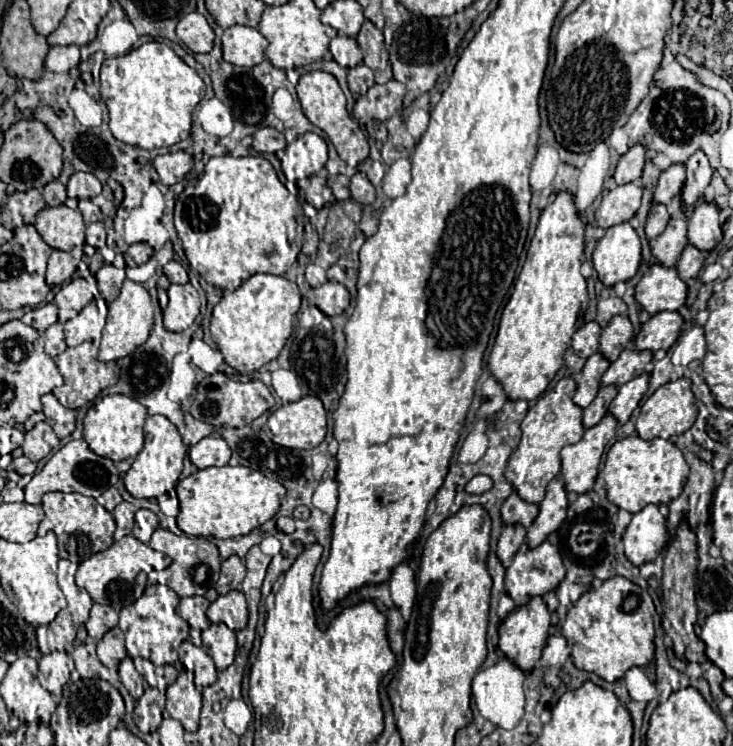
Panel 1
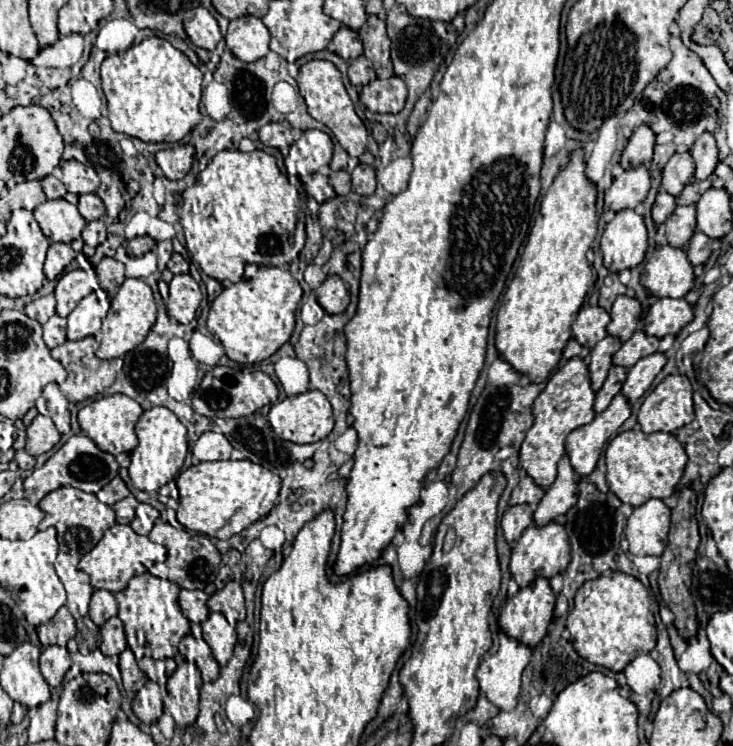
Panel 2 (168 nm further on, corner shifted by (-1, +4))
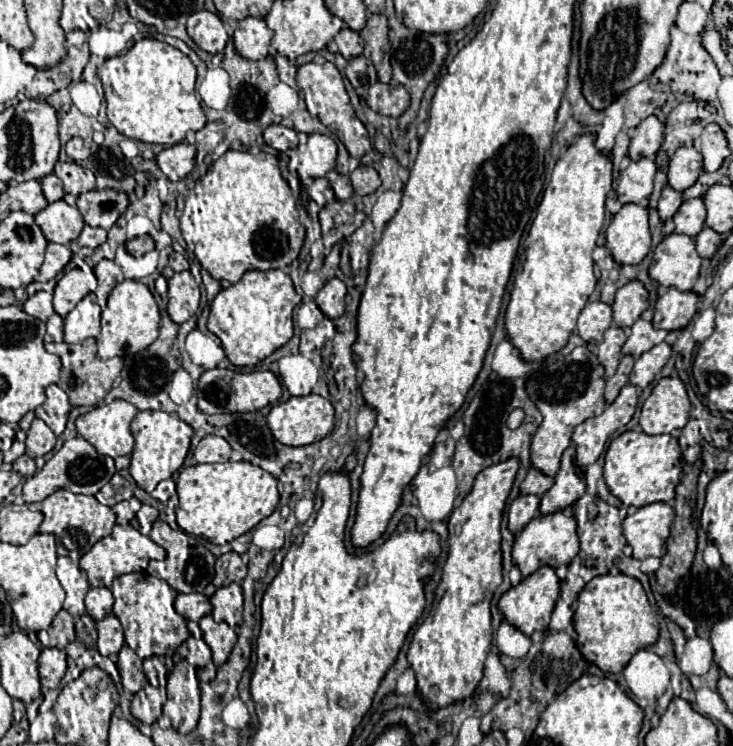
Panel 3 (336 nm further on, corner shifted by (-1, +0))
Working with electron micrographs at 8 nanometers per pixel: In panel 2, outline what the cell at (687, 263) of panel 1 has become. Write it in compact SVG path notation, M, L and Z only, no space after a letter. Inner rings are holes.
M694 232L692 240L690 240L688 248L686 248L688 258L690 258L690 262L692 262L694 266L704 264L704 262L708 260L708 256L710 256L710 244L712 244L712 238L708 238L708 236L702 234L702 232Z

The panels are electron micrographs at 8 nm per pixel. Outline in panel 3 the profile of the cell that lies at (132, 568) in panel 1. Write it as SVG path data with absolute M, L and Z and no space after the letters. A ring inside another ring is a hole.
M116 524L110 536L98 540L92 546L92 550L80 558L80 568L88 574L88 582L92 586L110 588L114 578L118 578L122 574L130 574L130 572L142 572L148 568L150 560L164 560L164 558L166 558L166 552L156 542L152 542L148 536L140 534L132 526L118 526Z

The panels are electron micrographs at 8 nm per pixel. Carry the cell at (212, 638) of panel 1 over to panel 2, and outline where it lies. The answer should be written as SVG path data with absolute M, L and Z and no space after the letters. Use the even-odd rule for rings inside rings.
M210 612L210 616L202 622L204 640L212 648L212 654L220 666L224 666L232 658L232 650L236 644L236 630L228 624L224 614Z

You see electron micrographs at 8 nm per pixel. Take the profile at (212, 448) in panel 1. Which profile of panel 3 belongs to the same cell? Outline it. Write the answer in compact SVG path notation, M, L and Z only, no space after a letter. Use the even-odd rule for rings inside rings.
M204 436L200 440L200 444L196 446L194 450L194 458L200 462L200 464L208 464L208 462L226 462L230 458L230 444L220 438L220 436Z

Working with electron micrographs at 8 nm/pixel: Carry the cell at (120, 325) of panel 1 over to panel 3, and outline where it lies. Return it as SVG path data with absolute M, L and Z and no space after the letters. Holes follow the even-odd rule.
M136 280L120 282L110 292L108 304L101 315L102 336L98 338L98 358L106 360L114 356L136 354L148 348L158 338L158 326L160 326L160 310L150 290Z

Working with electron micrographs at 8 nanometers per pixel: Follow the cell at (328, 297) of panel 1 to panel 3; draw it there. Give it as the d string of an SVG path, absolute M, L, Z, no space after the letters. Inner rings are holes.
M332 278L324 284L324 288L316 294L314 302L328 318L338 318L344 314L344 298L346 298L346 286L342 280Z

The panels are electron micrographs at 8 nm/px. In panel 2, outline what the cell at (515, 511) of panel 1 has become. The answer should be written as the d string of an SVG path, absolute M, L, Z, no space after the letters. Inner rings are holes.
M524 476L520 480L520 484L514 488L510 504L530 504L530 506L536 506L542 496L544 496L544 488L540 488L530 476Z

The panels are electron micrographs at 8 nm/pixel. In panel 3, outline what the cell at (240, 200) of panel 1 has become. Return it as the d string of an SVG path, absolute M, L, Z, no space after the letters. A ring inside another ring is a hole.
M228 150L224 156L220 156L206 172L206 176L202 176L196 180L194 188L188 192L188 198L186 198L186 208L184 208L184 214L180 218L180 230L182 230L182 236L188 244L188 248L196 254L196 258L200 260L202 268L216 280L228 280L230 284L236 284L240 282L242 274L246 270L270 270L270 268L286 268L292 264L292 260L296 260L300 254L300 248L304 244L305 228L300 224L300 218L298 218L298 210L296 210L296 202L292 198L292 192L290 192L290 186L288 182L282 178L280 170L278 170L278 160L276 156L272 154L264 154L260 152L258 156L250 154L250 152L238 152L238 150Z

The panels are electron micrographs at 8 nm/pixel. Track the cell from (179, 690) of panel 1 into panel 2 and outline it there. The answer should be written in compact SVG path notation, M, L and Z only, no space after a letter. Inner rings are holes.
M180 662L176 672L168 678L168 696L164 698L164 710L176 720L180 728L188 728L198 718L198 692L202 686L200 670L194 662Z

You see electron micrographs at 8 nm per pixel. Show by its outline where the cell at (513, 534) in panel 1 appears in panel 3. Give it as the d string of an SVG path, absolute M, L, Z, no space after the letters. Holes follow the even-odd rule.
M530 494L518 496L508 510L508 530L512 534L520 532L532 518L536 518L540 514L538 506L540 506L540 498L530 496Z

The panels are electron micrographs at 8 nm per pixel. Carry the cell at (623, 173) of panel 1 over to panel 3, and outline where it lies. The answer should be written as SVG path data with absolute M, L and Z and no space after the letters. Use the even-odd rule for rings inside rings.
M648 116L646 120L642 120L636 128L636 134L632 136L630 140L630 146L628 146L628 156L630 160L640 160L640 158L656 158L656 152L662 144L662 134L664 126L662 122L656 118L656 116Z

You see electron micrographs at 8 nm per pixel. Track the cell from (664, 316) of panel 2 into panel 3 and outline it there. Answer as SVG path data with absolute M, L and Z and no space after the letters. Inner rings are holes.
M670 288L664 292L656 306L654 306L654 320L652 324L662 330L682 330L688 326L692 316L698 310L698 294L694 292L680 292Z

